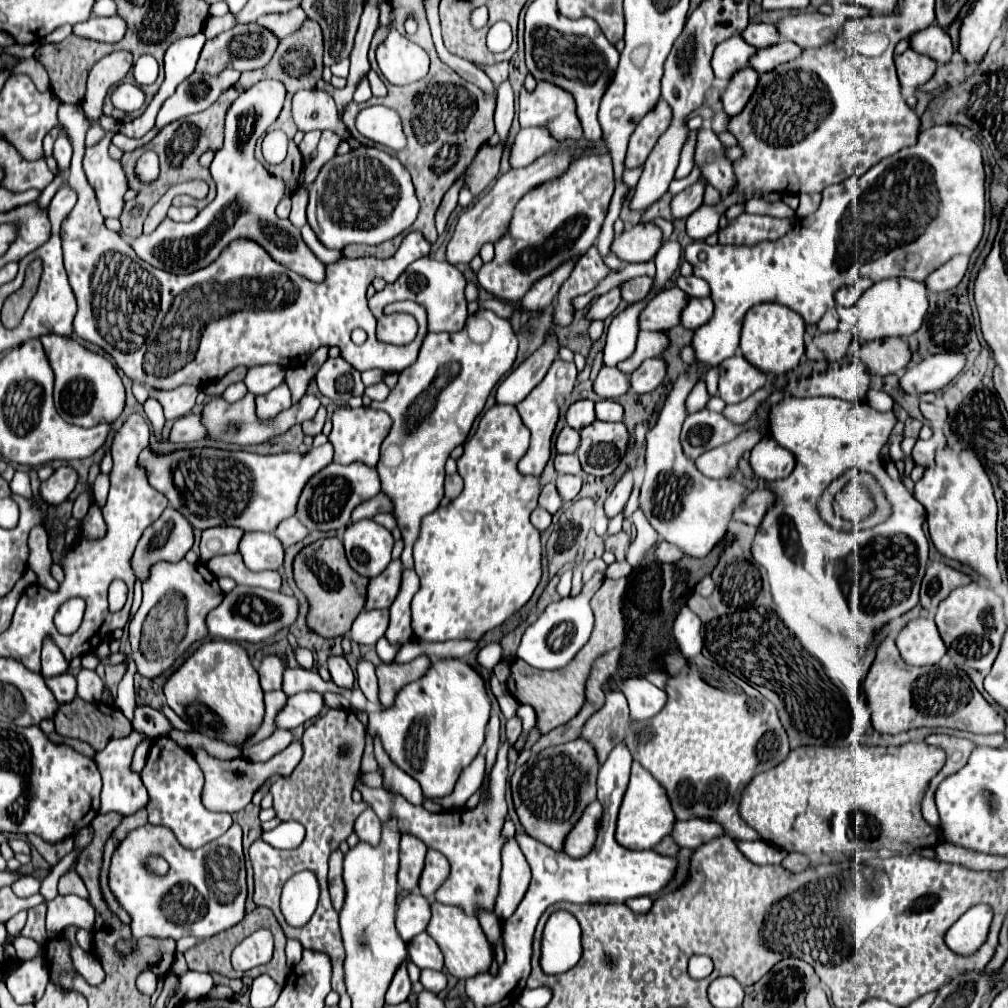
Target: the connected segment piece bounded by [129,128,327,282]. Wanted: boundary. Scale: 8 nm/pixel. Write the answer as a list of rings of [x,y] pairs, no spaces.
[[[257,128],[249,138],[241,138],[239,132],[225,134],[225,146],[215,154],[211,162],[211,176],[217,184],[215,200],[191,222],[177,224],[165,218],[153,234],[131,240],[129,244],[135,248],[137,256],[165,272],[191,274],[215,262],[229,242],[237,238],[251,238],[265,246],[265,250],[279,264],[313,282],[323,282],[327,266],[301,240],[299,228],[295,228],[289,220],[279,220],[275,216],[277,204],[289,194],[289,184],[283,178],[269,174],[265,166],[255,160],[253,144],[259,136],[261,132],[257,132]]]

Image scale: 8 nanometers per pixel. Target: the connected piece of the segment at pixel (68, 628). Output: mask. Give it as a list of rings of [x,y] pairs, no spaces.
[[[73,598],[67,600],[59,612],[55,614],[55,626],[61,634],[73,634],[77,632],[81,620],[83,620],[83,610],[85,610],[85,602],[81,598]]]

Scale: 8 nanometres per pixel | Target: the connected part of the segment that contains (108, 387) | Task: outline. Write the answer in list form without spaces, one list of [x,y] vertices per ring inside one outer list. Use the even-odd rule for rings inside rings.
[[[45,334],[41,336],[41,344],[55,372],[55,408],[59,416],[81,428],[91,428],[101,422],[115,422],[125,410],[125,388],[115,364],[109,358],[81,346],[73,338],[67,340],[65,336]]]

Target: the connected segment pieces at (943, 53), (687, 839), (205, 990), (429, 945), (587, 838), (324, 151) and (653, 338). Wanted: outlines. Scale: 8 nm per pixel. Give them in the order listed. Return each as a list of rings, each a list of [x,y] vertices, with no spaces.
[[[929,26],[923,28],[909,38],[909,48],[925,54],[937,62],[947,62],[953,56],[953,44],[949,34],[941,26]]]
[[[687,820],[677,822],[671,836],[683,848],[699,848],[713,838],[725,836],[725,828],[721,824],[713,824],[711,820]]]
[[[187,972],[179,978],[181,986],[179,986],[179,996],[181,998],[193,998],[193,1000],[199,1000],[203,996],[207,996],[213,988],[215,988],[215,982],[213,982],[213,976],[211,974],[203,974],[203,972]]]
[[[427,932],[415,936],[409,942],[407,952],[409,952],[409,960],[413,960],[421,970],[423,968],[443,970],[443,954],[441,954],[441,948],[437,948],[437,942]]]
[[[599,801],[589,804],[589,808],[585,810],[585,816],[581,816],[581,820],[577,822],[577,828],[573,828],[573,832],[569,834],[569,840],[565,842],[565,854],[569,854],[571,858],[583,858],[593,850],[601,814],[603,814],[603,806]]]
[[[325,130],[321,134],[320,141],[317,147],[315,158],[309,162],[307,170],[303,170],[303,174],[299,176],[299,186],[303,184],[311,184],[315,182],[319,170],[337,154],[337,146],[343,142],[343,138],[331,130]]]
[[[643,330],[639,340],[637,340],[637,350],[629,360],[623,360],[621,364],[617,364],[617,368],[625,374],[635,372],[645,360],[649,358],[659,358],[665,350],[669,348],[669,336],[665,332],[649,332]]]

